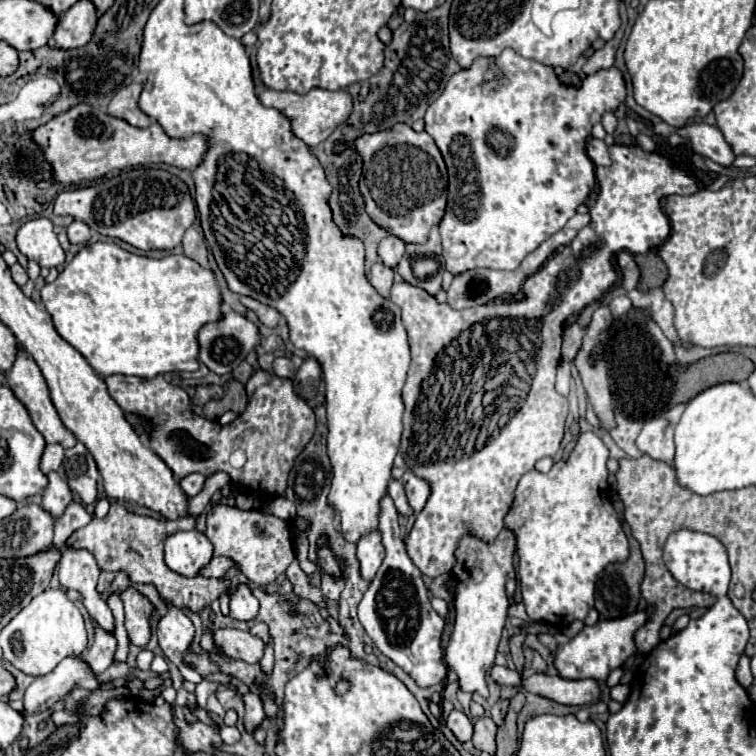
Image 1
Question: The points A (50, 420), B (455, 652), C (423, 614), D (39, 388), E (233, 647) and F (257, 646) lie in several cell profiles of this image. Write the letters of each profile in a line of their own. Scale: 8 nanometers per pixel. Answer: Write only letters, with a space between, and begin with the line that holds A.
A D
B
C
E F

